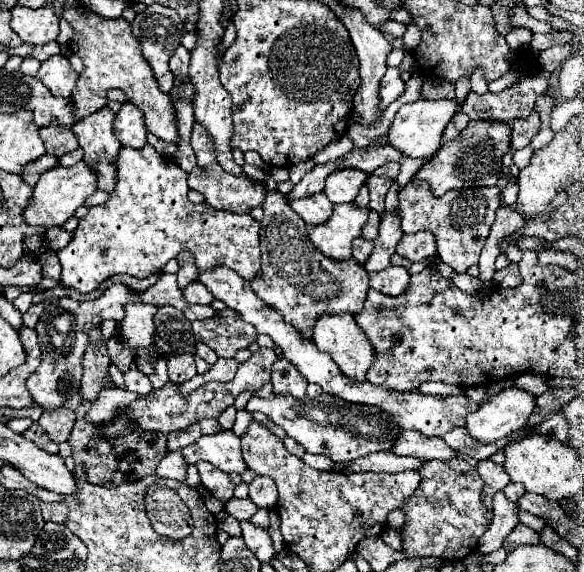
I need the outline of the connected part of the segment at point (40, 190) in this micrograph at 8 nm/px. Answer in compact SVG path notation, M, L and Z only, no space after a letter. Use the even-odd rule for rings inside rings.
M79 161L73 167L57 165L39 177L33 189L33 201L27 205L23 217L29 225L41 225L41 227L63 225L95 191L97 191L97 173L89 165L85 165L85 161Z

